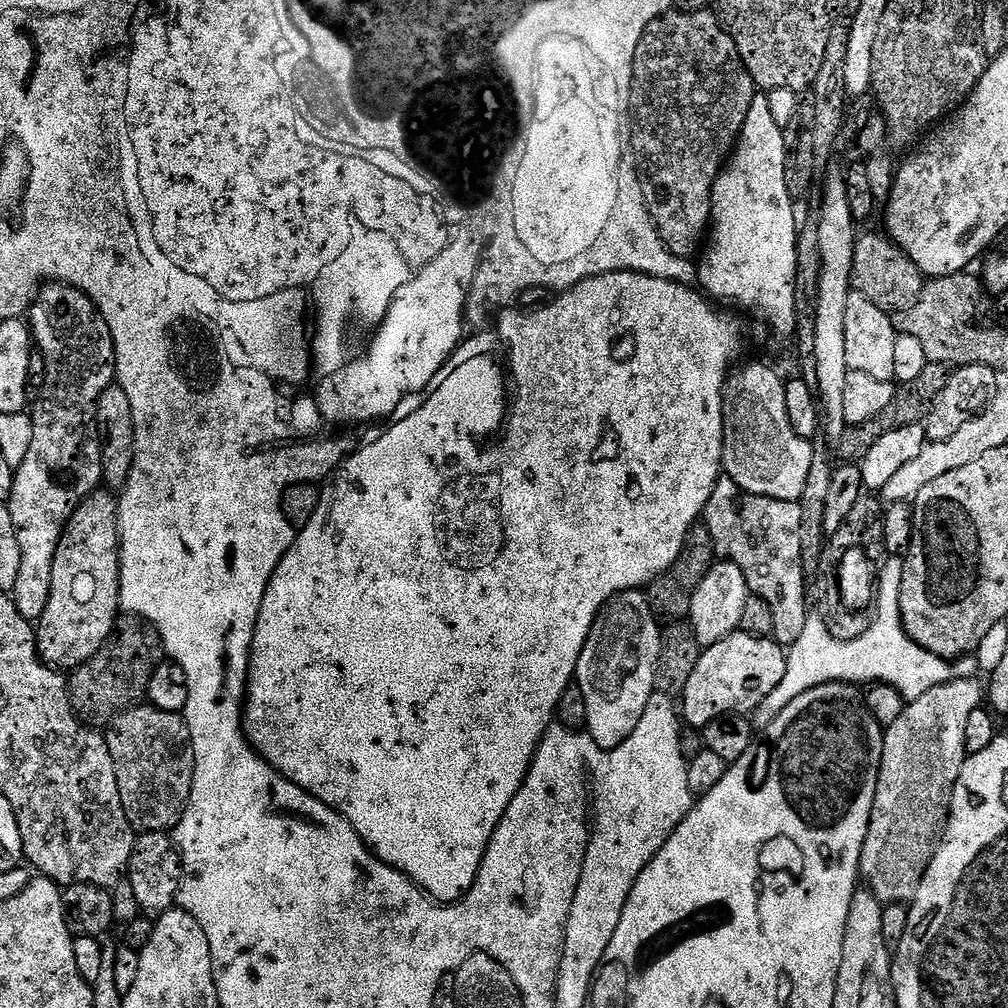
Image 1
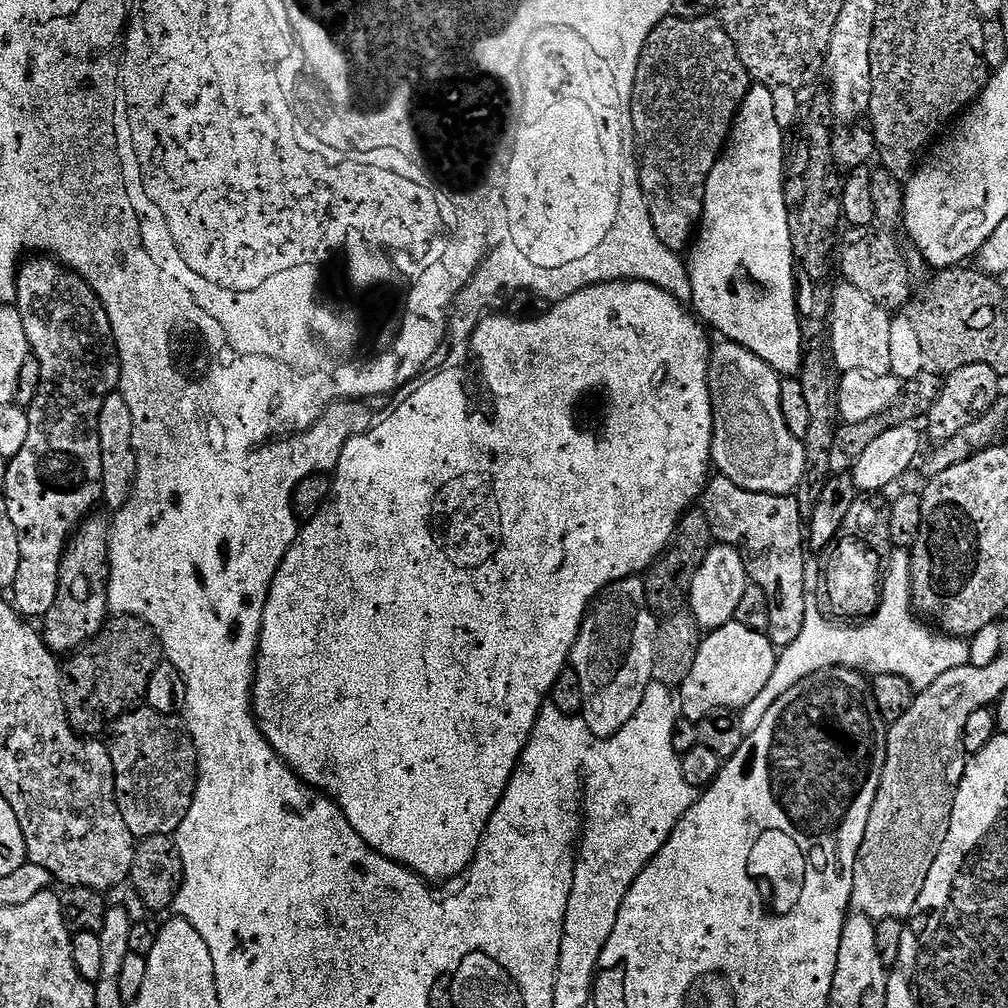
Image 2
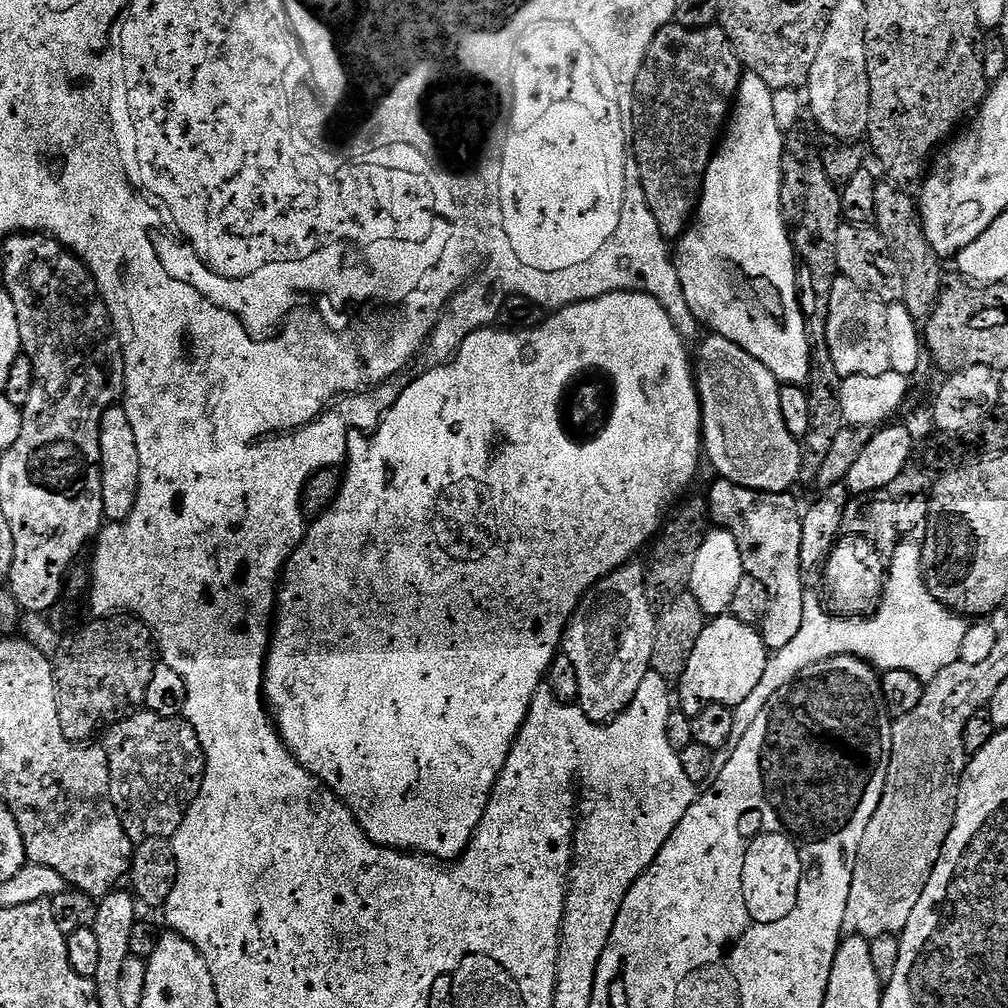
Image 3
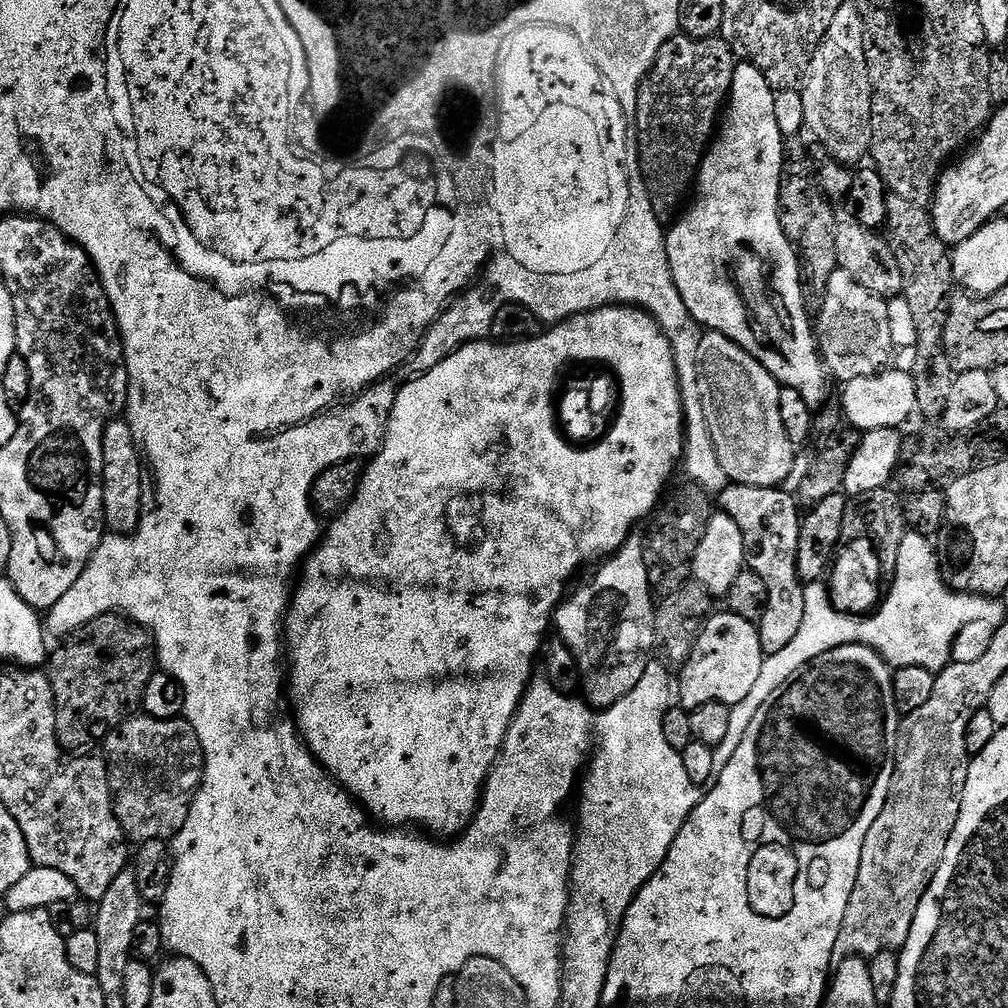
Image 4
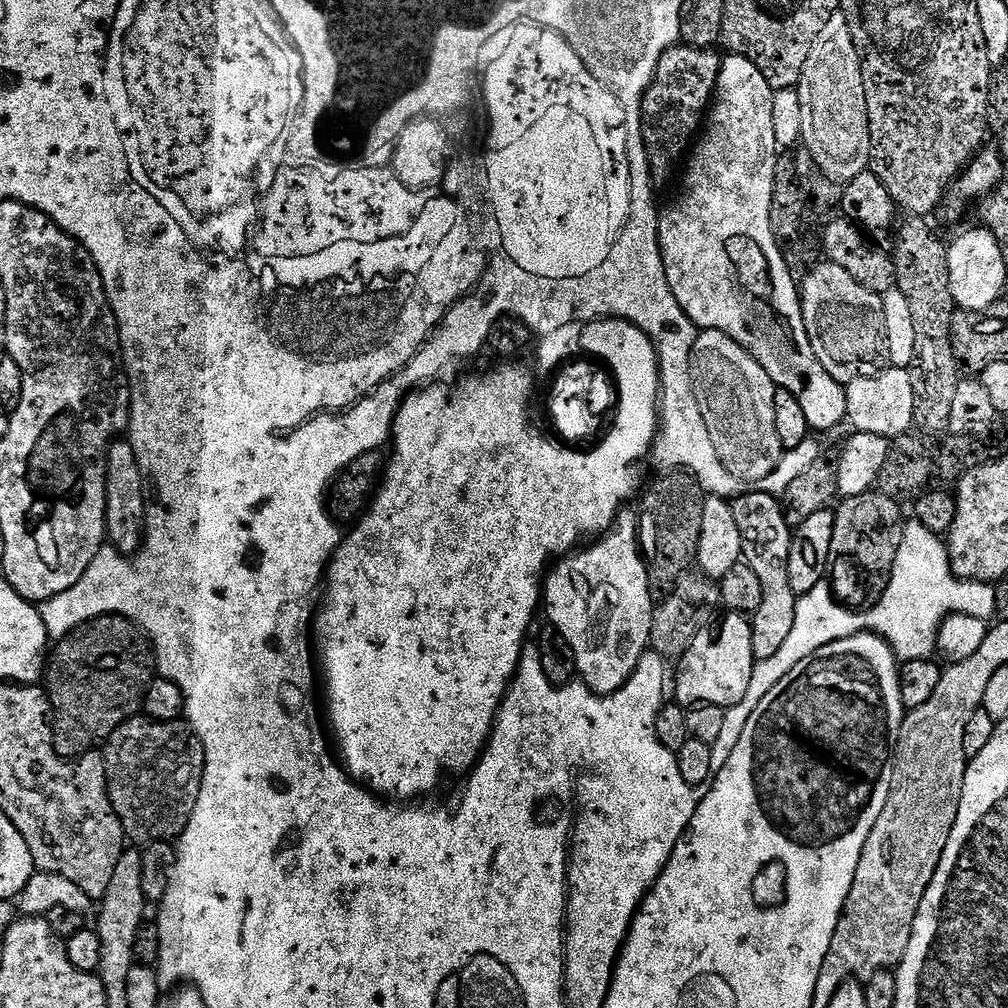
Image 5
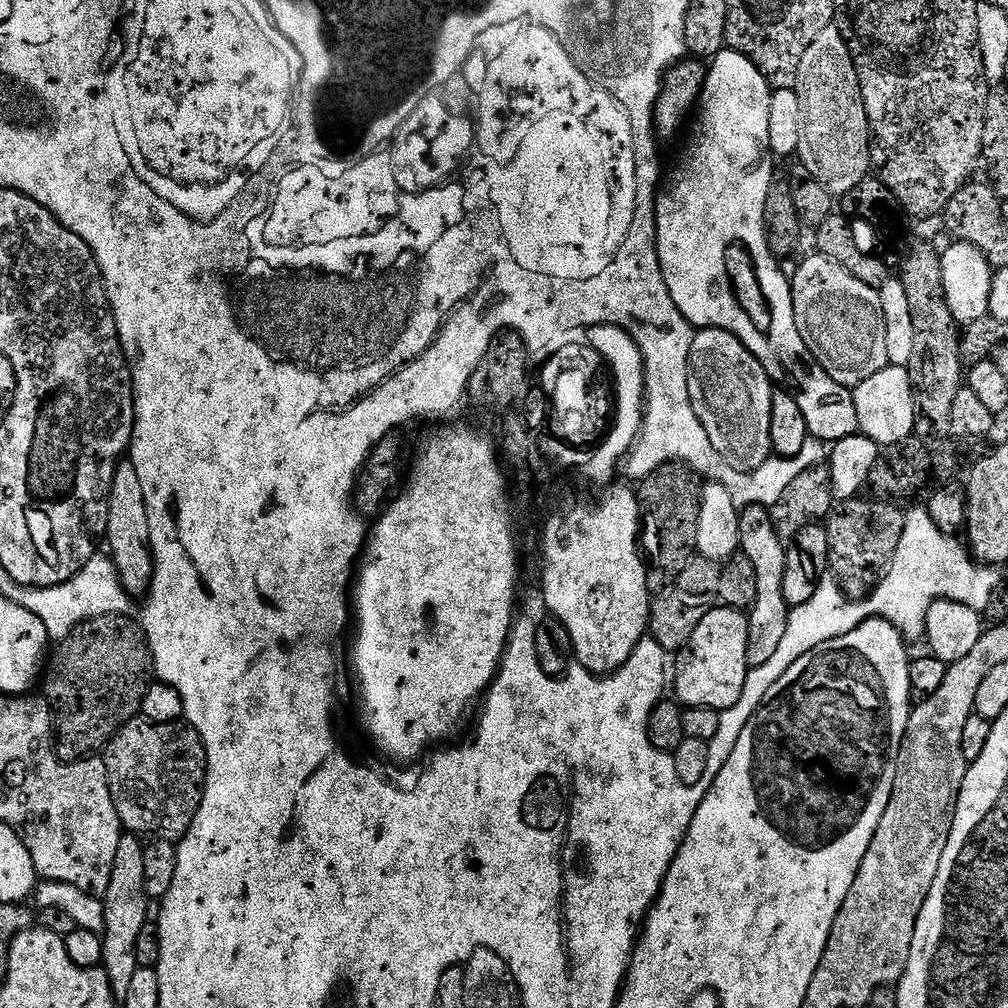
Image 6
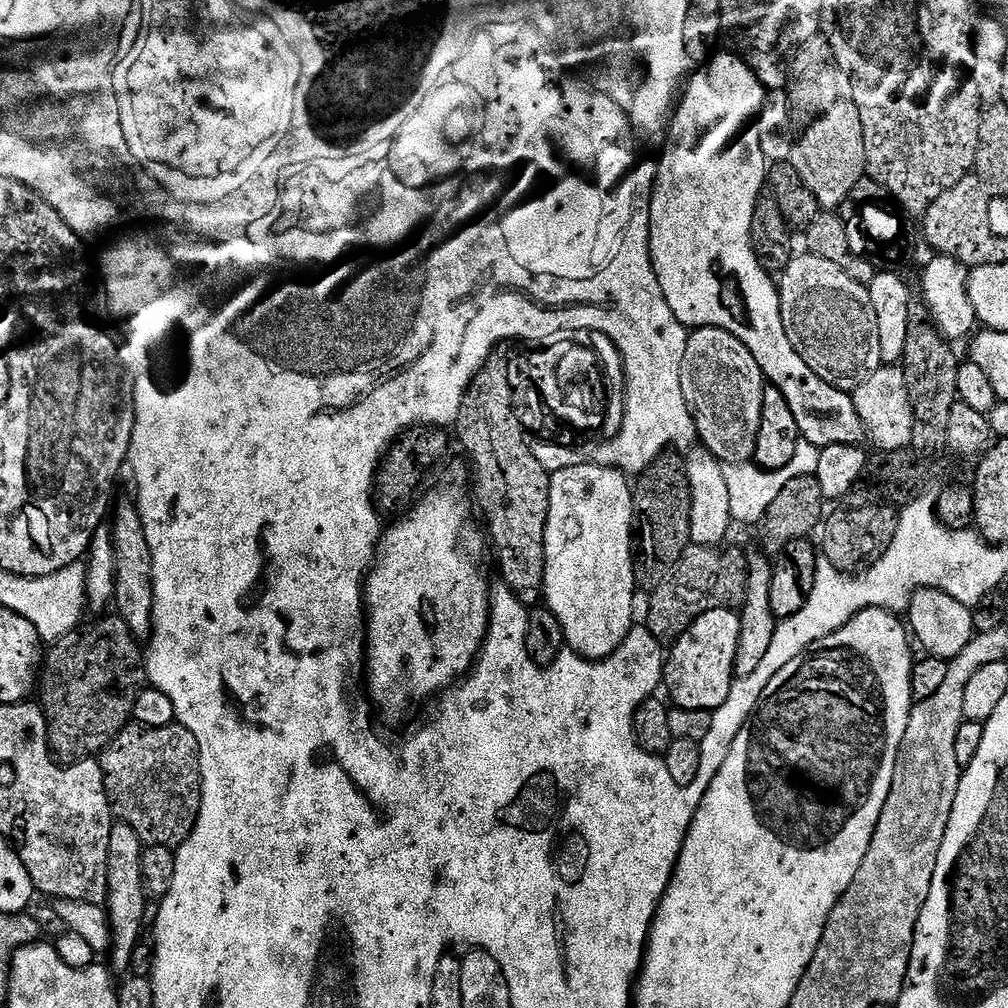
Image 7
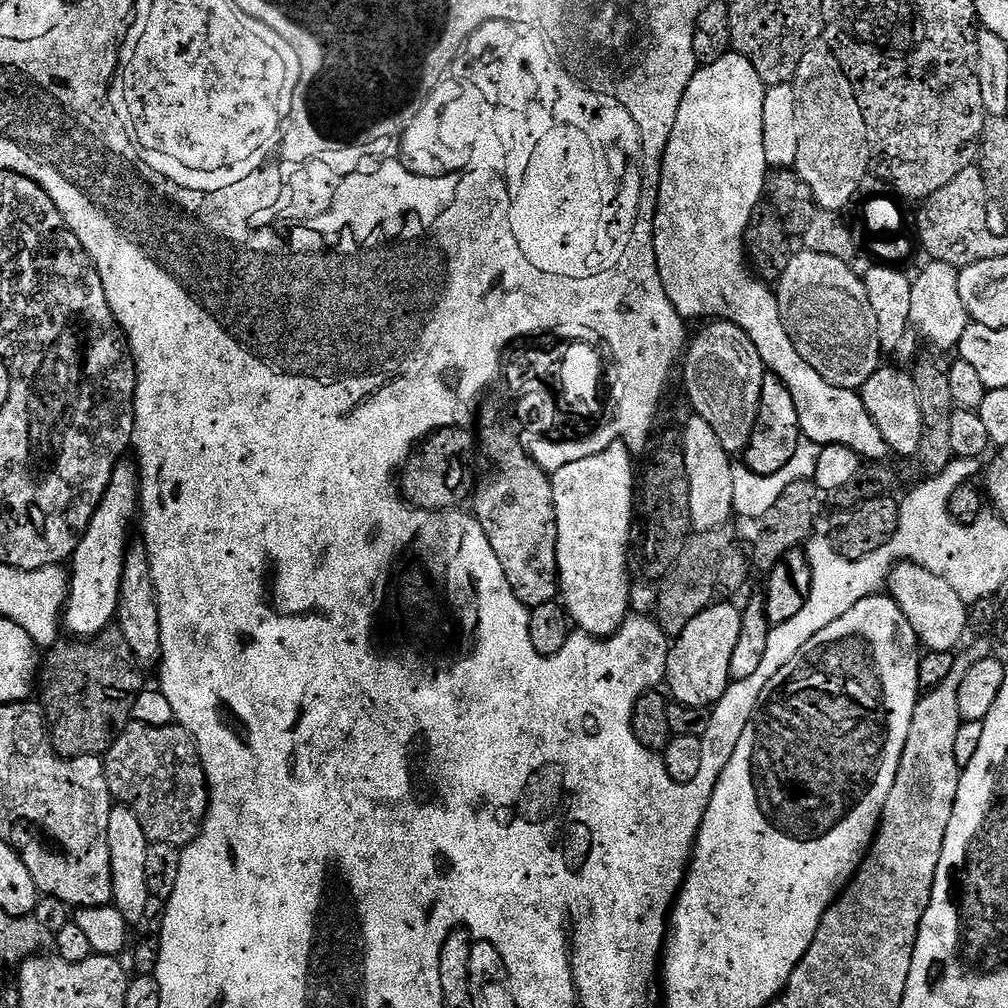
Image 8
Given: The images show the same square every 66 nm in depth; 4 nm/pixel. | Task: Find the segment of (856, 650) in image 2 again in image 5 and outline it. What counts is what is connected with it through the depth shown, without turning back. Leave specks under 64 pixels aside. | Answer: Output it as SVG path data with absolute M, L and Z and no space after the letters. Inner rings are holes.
M917 522L905 523L902 546L896 551L891 580L883 589L876 608L869 612L853 610L839 603L833 595L833 585L825 582L814 586L810 594L799 597L794 614L794 627L786 642L771 658L759 661L750 678L750 690L738 705L739 719L746 721L758 707L760 697L770 694L774 686L802 658L822 650L835 640L850 638L860 632L871 632L884 637L896 654L897 661L927 660L937 651L936 636L947 616L966 614L970 618L991 621L996 612L996 592L992 584L980 584L976 580L959 580L948 565L948 549L945 541L931 528Z

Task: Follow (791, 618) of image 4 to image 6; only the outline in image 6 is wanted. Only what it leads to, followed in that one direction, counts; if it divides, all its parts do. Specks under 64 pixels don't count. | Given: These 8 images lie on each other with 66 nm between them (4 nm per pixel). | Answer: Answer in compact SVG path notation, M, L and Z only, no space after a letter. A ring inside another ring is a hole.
M754 504L740 512L739 551L754 566L758 574L758 598L753 602L748 618L748 667L762 666L778 651L786 635L788 613L786 598L782 594L782 578L786 574L786 544L772 521L772 513L763 504Z

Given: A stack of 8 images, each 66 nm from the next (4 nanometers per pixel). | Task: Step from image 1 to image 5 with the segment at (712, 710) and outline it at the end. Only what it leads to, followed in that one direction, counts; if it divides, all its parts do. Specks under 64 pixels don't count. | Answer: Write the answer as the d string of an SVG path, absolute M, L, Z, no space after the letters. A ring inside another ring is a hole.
M725 611L723 615L721 620L713 619L700 629L694 642L690 642L690 646L675 665L677 668L674 700L685 710L695 708L698 704L713 704L725 710L735 709L750 690L750 678L758 663L752 645L752 625L747 615L729 611Z

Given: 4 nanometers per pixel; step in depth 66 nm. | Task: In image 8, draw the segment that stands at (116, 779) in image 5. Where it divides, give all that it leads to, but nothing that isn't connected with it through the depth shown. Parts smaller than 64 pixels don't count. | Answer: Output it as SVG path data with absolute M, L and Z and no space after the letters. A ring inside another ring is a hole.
M135 722L127 724L120 737L109 746L103 761L106 782L112 791L113 801L138 814L138 822L142 822L142 830L146 830L151 843L173 844L176 848L183 849L200 835L200 828L208 816L208 775L204 772L196 742L185 728L175 723L164 726Z

